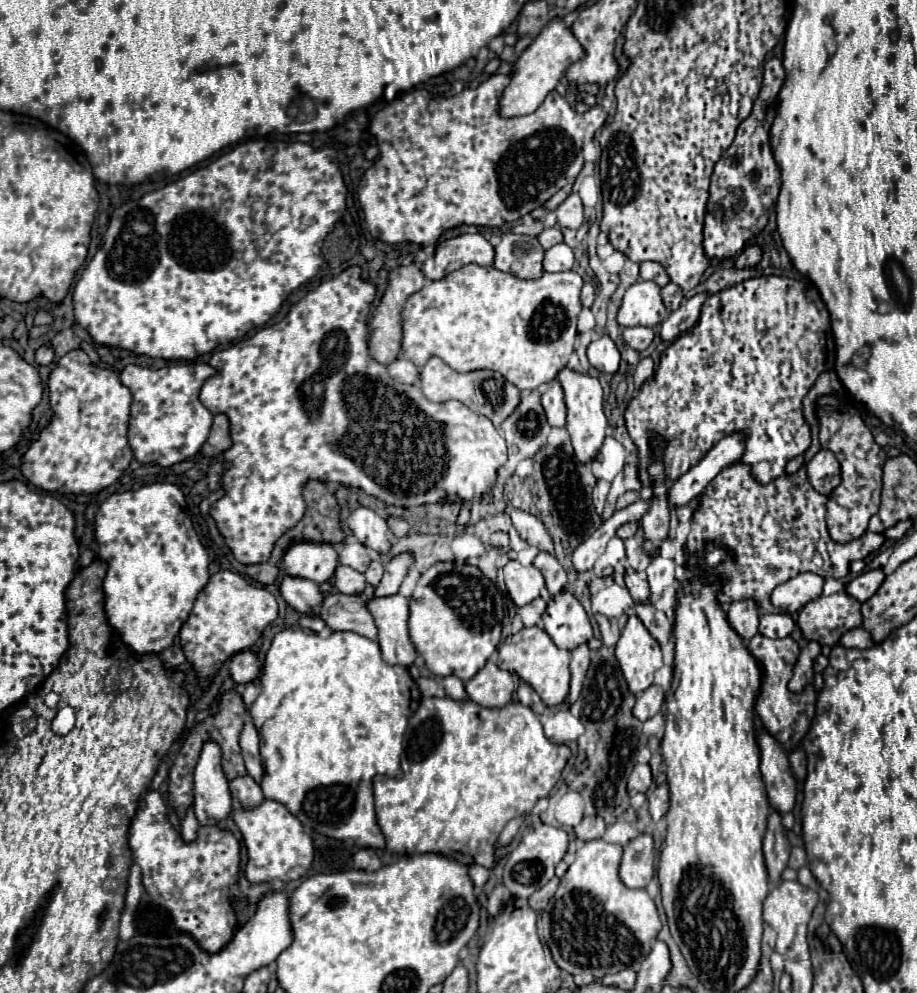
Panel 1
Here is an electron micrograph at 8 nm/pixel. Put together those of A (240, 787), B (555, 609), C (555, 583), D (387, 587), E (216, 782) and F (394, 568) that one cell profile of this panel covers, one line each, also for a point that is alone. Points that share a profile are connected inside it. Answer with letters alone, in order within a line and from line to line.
A
B
C
D F
E

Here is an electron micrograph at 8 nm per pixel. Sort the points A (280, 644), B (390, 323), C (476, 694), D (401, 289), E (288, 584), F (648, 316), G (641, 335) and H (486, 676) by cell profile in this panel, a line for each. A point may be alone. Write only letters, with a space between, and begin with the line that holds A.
A
B D
C H
E
F
G

